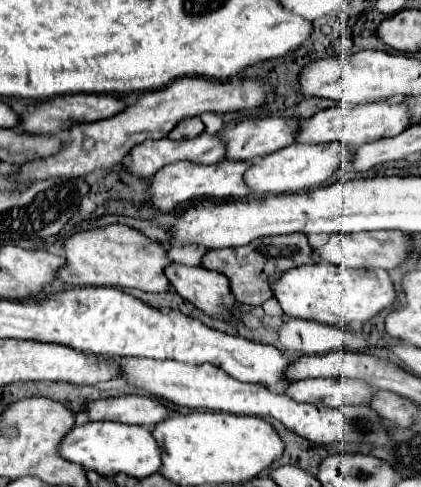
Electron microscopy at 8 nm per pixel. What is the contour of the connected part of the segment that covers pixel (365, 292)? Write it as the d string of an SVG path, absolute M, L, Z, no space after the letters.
M297 266L285 272L273 284L275 298L291 318L315 320L349 330L353 324L365 324L387 308L397 308L397 294L385 270L351 270L345 266Z

